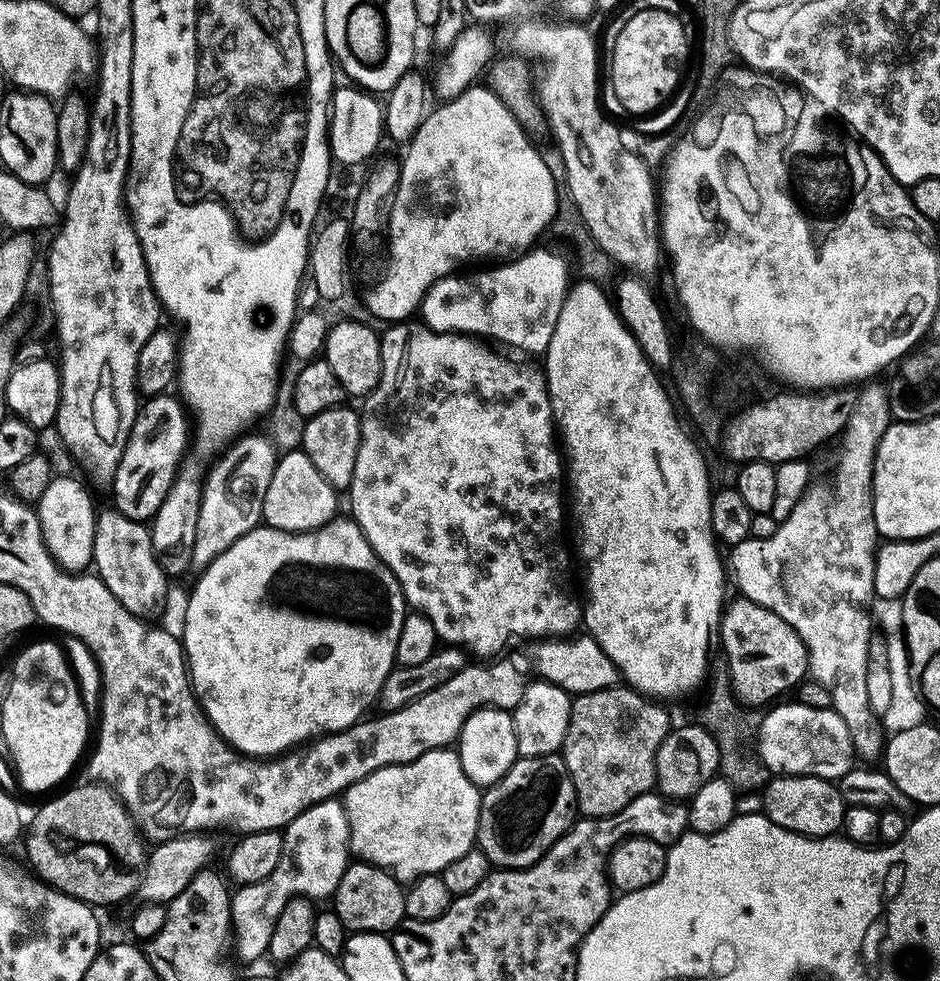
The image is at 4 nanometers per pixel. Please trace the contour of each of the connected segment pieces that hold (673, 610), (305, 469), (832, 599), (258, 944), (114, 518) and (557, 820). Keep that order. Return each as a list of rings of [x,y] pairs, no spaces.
[[[581,279],[579,282],[573,283],[569,287],[567,296],[564,297],[562,302],[562,314],[558,314],[558,322],[554,326],[554,334],[550,338],[546,351],[543,353],[544,361],[542,361],[542,367],[545,376],[548,377],[548,397],[550,398],[550,406],[552,407],[552,419],[555,427],[558,429],[559,439],[562,441],[562,452],[566,457],[566,480],[570,485],[570,504],[576,507],[576,520],[580,523],[580,552],[584,555],[584,564],[588,567],[588,604],[586,600],[586,607],[582,612],[582,624],[585,628],[587,635],[590,635],[596,639],[598,646],[602,648],[606,654],[606,658],[610,660],[613,666],[616,667],[617,673],[622,677],[623,683],[627,687],[631,688],[633,692],[639,692],[641,696],[645,698],[651,698],[656,702],[664,702],[662,700],[672,700],[675,696],[684,696],[687,692],[692,692],[700,683],[703,682],[704,678],[709,675],[709,661],[710,651],[708,652],[708,643],[712,643],[713,646],[719,645],[720,643],[720,618],[722,615],[722,609],[725,607],[726,599],[724,600],[724,572],[726,576],[726,568],[720,565],[720,552],[721,549],[718,547],[718,541],[714,533],[712,533],[712,519],[710,518],[710,506],[712,505],[712,494],[713,489],[708,488],[708,468],[704,465],[704,456],[696,449],[694,441],[688,437],[686,429],[680,425],[680,420],[676,417],[676,412],[672,409],[672,400],[668,397],[666,389],[660,385],[657,369],[653,368],[652,364],[644,357],[644,351],[638,346],[638,342],[632,337],[632,332],[623,320],[620,319],[620,313],[614,307],[613,301],[608,300],[608,296],[603,292],[599,283],[592,283],[589,280]]]
[[[302,450],[288,452],[279,457],[274,470],[274,478],[270,478],[270,486],[266,486],[266,498],[262,502],[263,523],[269,528],[286,530],[287,532],[308,532],[319,528],[333,519],[336,510],[337,489],[331,488],[314,470],[314,462]]]
[[[869,383],[867,386],[859,389],[856,405],[850,414],[848,424],[838,437],[840,449],[836,452],[836,461],[832,464],[832,473],[825,480],[813,479],[809,483],[808,487],[804,489],[804,497],[798,502],[798,506],[794,506],[794,510],[790,510],[790,514],[785,520],[777,523],[774,534],[770,534],[770,538],[762,538],[761,540],[749,538],[735,545],[731,549],[732,568],[730,564],[730,572],[731,575],[732,572],[736,575],[736,584],[741,590],[739,593],[745,599],[753,600],[754,603],[761,604],[762,607],[768,608],[774,614],[778,614],[778,618],[786,621],[798,634],[800,641],[808,648],[808,670],[811,679],[816,680],[826,688],[832,699],[832,711],[842,718],[842,722],[846,722],[846,730],[850,730],[850,742],[852,743],[853,753],[859,759],[861,756],[864,760],[879,761],[883,757],[886,747],[886,731],[881,724],[881,717],[871,709],[866,686],[867,646],[870,645],[870,634],[874,627],[874,621],[868,617],[867,604],[874,600],[876,590],[874,586],[874,570],[876,569],[876,549],[878,547],[878,533],[876,531],[876,523],[874,522],[874,506],[872,505],[872,463],[876,461],[878,442],[882,442],[882,434],[886,434],[889,424],[893,423],[893,418],[892,412],[888,408],[888,389],[883,383],[881,385],[876,383]]]
[[[339,799],[323,800],[307,808],[298,818],[283,828],[284,855],[264,884],[245,884],[231,893],[230,932],[236,936],[236,956],[240,960],[256,960],[267,953],[268,943],[276,929],[278,918],[289,900],[307,898],[309,901],[335,897],[338,882],[350,863],[348,819]]]
[[[115,508],[101,509],[96,515],[92,559],[95,573],[126,610],[143,620],[163,615],[170,582],[166,580],[151,531],[145,523],[128,519]]]
[[[563,755],[520,756],[512,763],[508,773],[481,795],[476,844],[486,854],[489,865],[497,869],[529,868],[552,849],[554,842],[561,840],[572,829],[577,819],[576,791]]]

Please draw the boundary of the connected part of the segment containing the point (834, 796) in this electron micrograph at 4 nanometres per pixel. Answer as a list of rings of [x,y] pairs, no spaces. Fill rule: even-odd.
[[[776,774],[762,788],[762,812],[778,826],[803,836],[831,836],[844,826],[846,803],[833,781],[817,776],[786,776]]]

